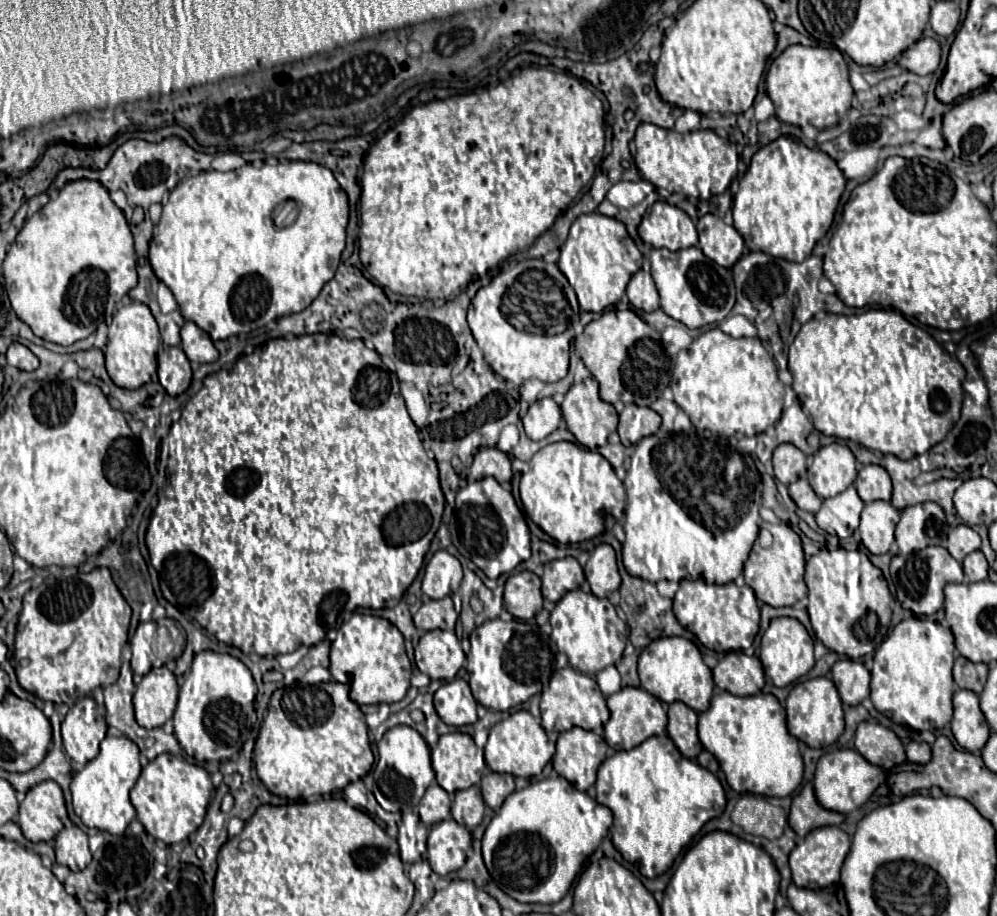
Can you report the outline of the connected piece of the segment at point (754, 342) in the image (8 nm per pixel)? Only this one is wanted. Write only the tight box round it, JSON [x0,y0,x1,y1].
[671,328,783,436]

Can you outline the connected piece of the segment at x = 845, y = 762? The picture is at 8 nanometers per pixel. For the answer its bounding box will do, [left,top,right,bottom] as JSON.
[813,748,887,814]

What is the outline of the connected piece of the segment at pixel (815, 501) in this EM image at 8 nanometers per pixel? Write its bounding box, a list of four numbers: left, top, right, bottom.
[789,478,821,514]

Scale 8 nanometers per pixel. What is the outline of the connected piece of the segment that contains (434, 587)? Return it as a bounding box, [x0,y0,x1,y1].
[423,550,463,598]

